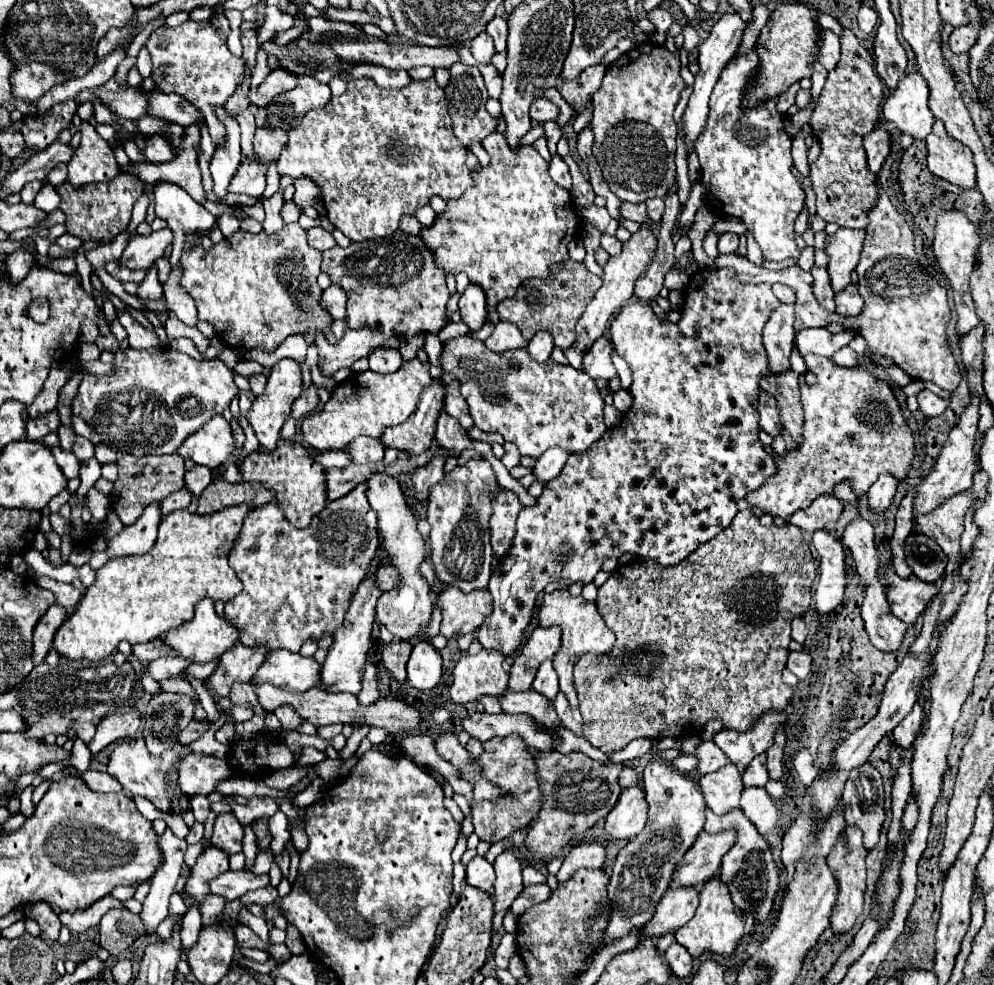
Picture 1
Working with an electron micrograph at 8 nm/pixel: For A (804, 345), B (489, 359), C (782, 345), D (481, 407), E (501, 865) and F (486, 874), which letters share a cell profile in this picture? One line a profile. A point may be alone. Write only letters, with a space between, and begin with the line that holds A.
A
B D
C
E
F

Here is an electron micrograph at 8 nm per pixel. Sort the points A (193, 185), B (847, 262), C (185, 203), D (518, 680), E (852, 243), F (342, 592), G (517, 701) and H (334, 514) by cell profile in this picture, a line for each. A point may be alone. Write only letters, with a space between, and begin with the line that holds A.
A
B E
C
D
F H
G

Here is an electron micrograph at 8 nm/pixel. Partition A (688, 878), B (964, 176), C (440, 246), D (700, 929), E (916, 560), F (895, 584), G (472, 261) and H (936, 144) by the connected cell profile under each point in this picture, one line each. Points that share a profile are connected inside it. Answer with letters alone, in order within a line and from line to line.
A
B H
C G
D
E
F

